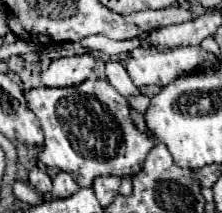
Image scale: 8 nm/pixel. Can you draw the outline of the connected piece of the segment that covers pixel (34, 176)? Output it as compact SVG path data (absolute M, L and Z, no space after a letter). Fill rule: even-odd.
M33 167L29 171L29 185L33 185L43 197L47 197L51 193L51 179L41 167Z

